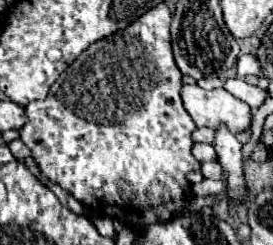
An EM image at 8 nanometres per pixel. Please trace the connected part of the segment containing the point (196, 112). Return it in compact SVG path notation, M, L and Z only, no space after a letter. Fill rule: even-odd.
M198 84L182 86L182 102L194 124L218 128L222 122L234 130L234 134L250 128L252 110L246 102L234 98L224 88L204 90Z

